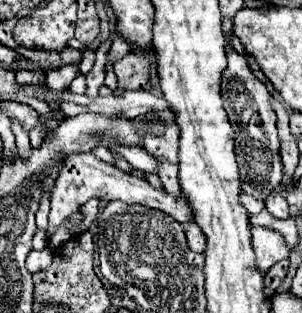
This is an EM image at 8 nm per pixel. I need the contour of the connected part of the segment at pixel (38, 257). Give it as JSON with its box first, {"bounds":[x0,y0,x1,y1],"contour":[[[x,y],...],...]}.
{"bounds":[27,248,51,272],"contour":[[[45,248],[45,250],[31,250],[29,256],[27,256],[27,268],[29,272],[41,272],[43,268],[49,268],[51,264],[51,250]]]}

